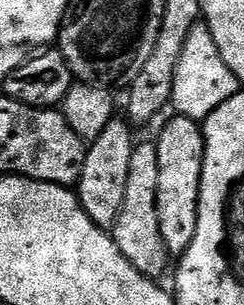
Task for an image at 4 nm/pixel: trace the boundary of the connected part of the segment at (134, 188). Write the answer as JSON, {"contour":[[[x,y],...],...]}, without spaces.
{"contour":[[[139,141],[132,152],[132,164],[128,164],[128,184],[124,188],[124,204],[120,216],[112,228],[114,243],[120,248],[124,260],[146,278],[161,279],[166,265],[172,262],[160,236],[160,220],[156,216],[156,176],[160,164],[156,160],[156,145],[153,141]]]}

